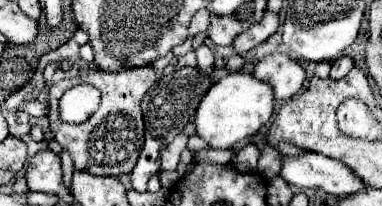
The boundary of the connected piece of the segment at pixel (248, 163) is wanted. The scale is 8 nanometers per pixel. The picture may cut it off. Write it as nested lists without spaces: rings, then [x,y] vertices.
[[[248,144],[246,147],[235,152],[235,156],[231,164],[240,173],[252,173],[257,171],[260,151],[253,144]]]

